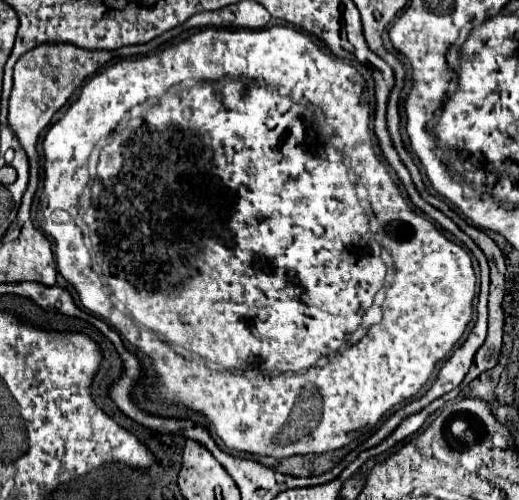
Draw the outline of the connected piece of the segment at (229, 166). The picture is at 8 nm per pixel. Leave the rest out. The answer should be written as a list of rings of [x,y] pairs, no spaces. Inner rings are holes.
[[[275,25],[275,27],[259,30],[237,29],[234,31],[221,27],[206,27],[199,33],[191,35],[187,41],[175,47],[169,47],[157,55],[119,61],[85,82],[75,105],[63,115],[63,119],[59,119],[55,125],[49,127],[43,139],[43,151],[45,151],[45,181],[43,181],[43,191],[40,195],[37,220],[40,228],[55,239],[57,267],[61,275],[77,289],[79,301],[85,309],[99,315],[107,323],[111,323],[121,333],[123,339],[127,339],[131,345],[135,345],[137,349],[141,349],[153,359],[163,387],[155,385],[155,389],[149,391],[149,395],[161,397],[167,403],[183,403],[195,411],[203,411],[207,419],[211,421],[211,425],[215,427],[217,435],[225,441],[229,449],[283,459],[291,455],[325,453],[325,451],[333,451],[347,445],[351,441],[351,433],[367,425],[369,427],[377,425],[377,421],[383,417],[385,411],[407,401],[421,389],[421,385],[433,373],[437,361],[449,355],[449,351],[459,341],[459,337],[463,335],[471,319],[471,301],[473,301],[476,286],[471,257],[463,247],[449,241],[435,227],[433,221],[425,219],[425,215],[413,213],[409,201],[401,197],[401,191],[393,175],[389,173],[387,165],[377,159],[373,151],[373,141],[369,135],[369,99],[365,95],[363,77],[349,63],[343,63],[341,59],[323,53],[309,35],[295,31],[293,27]],[[197,75],[201,75],[203,81],[215,81],[215,79],[221,79],[221,81],[195,85],[187,91],[183,89],[179,95],[167,91],[169,87],[183,83],[183,79],[193,79]],[[223,77],[233,77],[233,79],[247,77],[253,81],[265,81],[271,89],[259,89],[253,83],[243,83],[243,81],[233,81],[233,79],[223,83]],[[311,109],[317,109],[317,125],[321,133],[331,137],[333,145],[315,131],[315,123],[313,123],[315,113]],[[339,151],[347,157],[350,175],[351,172],[354,173],[355,181],[351,178],[349,181],[347,165],[343,163],[343,155]],[[357,183],[363,185],[369,193],[367,199],[371,205],[370,215],[375,215],[375,219],[379,221],[381,245],[377,245],[377,241],[371,241],[372,236],[375,238],[375,233],[369,232],[369,215],[360,203],[357,203],[357,195],[355,195]],[[84,204],[91,205],[85,213],[85,221],[89,228],[83,221],[82,205]],[[382,249],[391,256],[393,264],[388,261],[387,265],[383,261]],[[394,261],[395,279],[391,287],[387,287],[385,291],[385,303],[381,305],[383,309],[381,323],[369,327],[367,335],[363,335],[359,343],[337,353],[339,347],[347,341],[347,337],[361,325],[363,311],[373,303],[373,295],[383,287],[385,273],[391,265],[394,265]],[[323,355],[333,355],[333,357],[327,357],[321,365],[315,365],[315,361]],[[207,361],[217,363],[219,369],[211,369]]]

